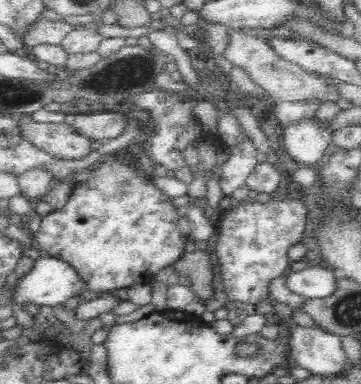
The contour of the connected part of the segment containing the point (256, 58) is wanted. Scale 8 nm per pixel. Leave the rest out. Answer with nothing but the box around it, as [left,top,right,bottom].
[224,29,339,102]

